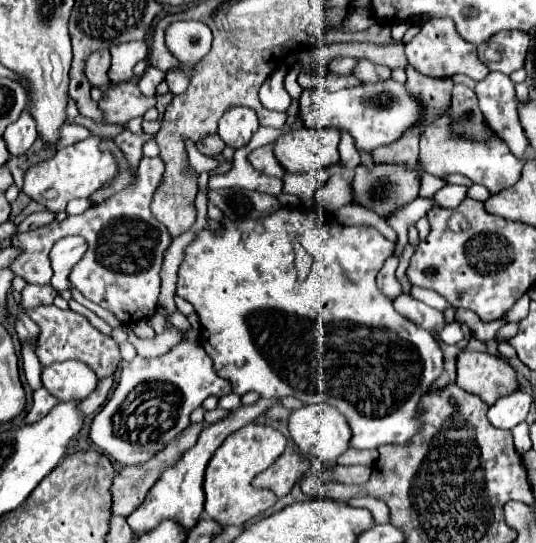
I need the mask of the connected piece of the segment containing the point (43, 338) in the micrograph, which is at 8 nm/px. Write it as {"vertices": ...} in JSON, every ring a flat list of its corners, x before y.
{"vertices":[[55,304,27,308,27,314,41,328,39,346,37,346,37,358,39,360,35,358,35,352,31,350,31,346,25,346,25,350,21,350,23,372,25,372,25,378,27,378,27,382,29,382,29,386,33,390,37,390,37,388,43,386,41,384,41,370,43,370,43,366,61,362,65,358,81,358,85,364,89,364,95,370,97,378,111,376,117,370,117,366,121,362,121,354,119,354,117,342,113,338,109,338,109,336,103,336,97,328,93,328,85,316,81,316,81,314,77,314,77,312,69,310,69,308,61,310]]}

